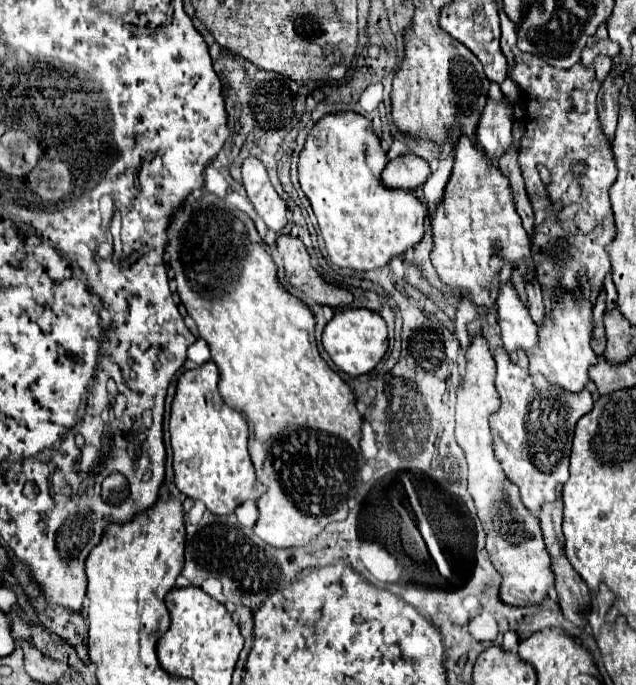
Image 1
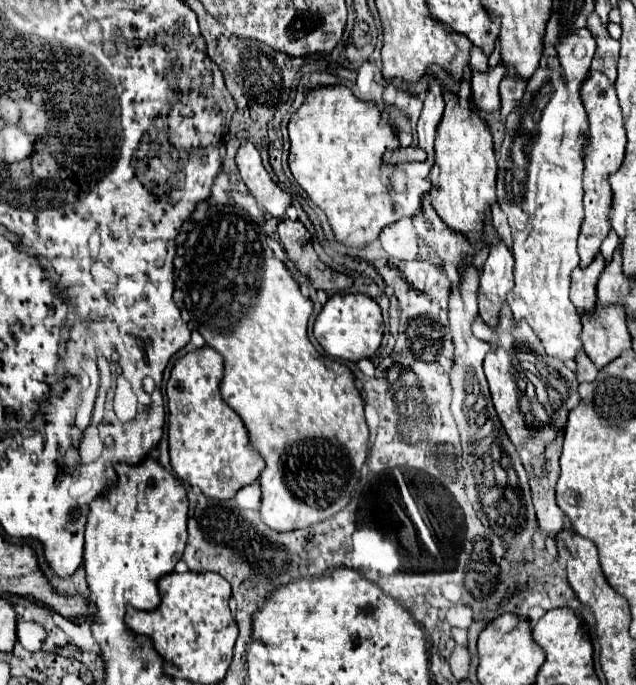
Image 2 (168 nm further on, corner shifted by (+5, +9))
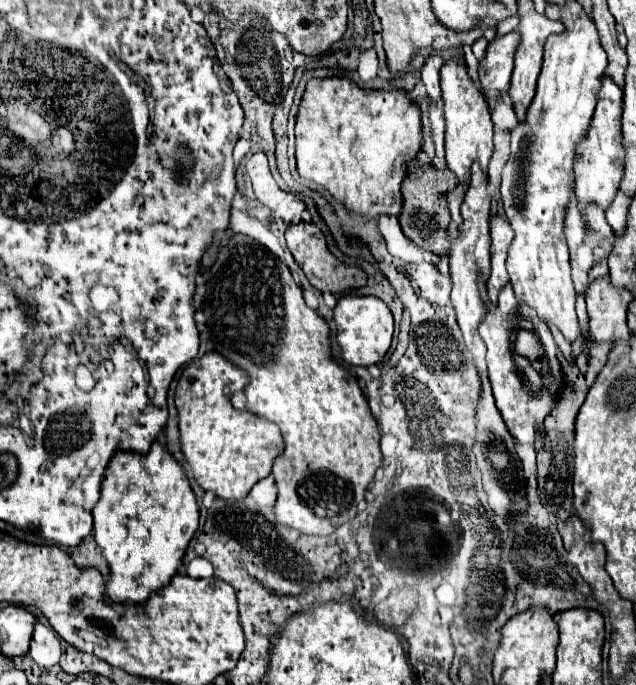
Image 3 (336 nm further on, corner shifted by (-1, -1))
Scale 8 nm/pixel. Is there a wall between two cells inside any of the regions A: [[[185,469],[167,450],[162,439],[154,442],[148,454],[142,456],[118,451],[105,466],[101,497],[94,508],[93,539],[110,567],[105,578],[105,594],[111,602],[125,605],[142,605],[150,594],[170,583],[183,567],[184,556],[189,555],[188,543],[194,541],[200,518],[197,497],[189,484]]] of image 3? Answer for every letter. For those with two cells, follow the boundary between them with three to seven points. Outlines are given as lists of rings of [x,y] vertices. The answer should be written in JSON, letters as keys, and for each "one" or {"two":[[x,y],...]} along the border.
{"A":"one"}

